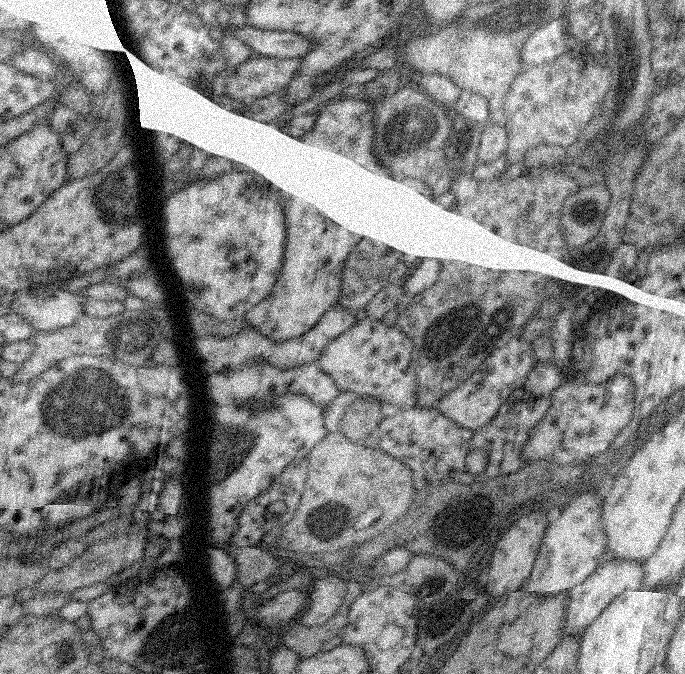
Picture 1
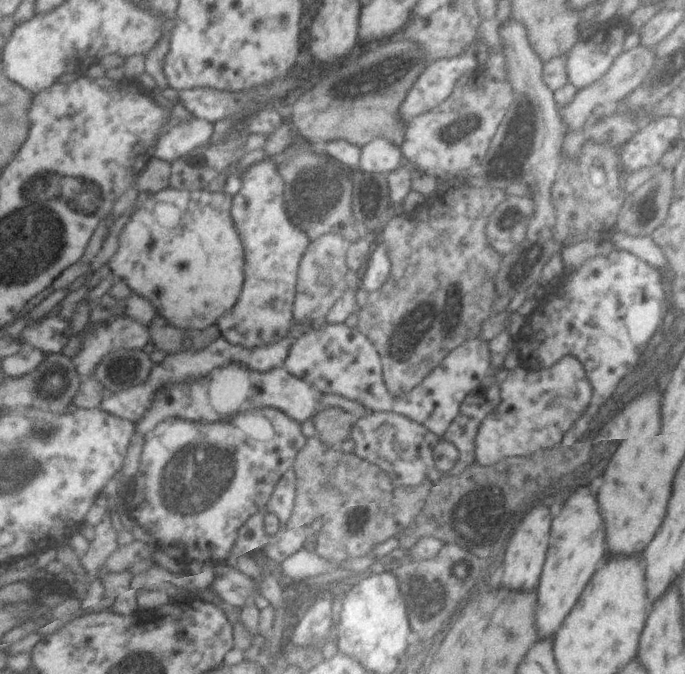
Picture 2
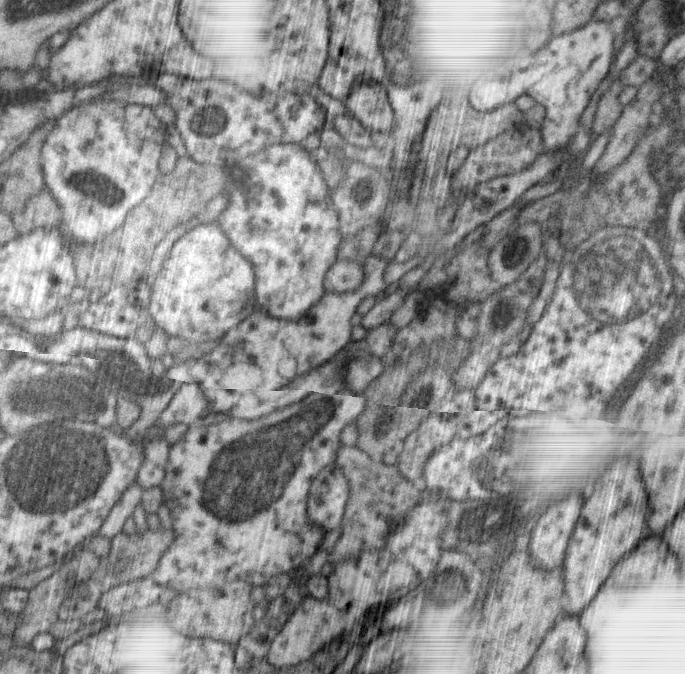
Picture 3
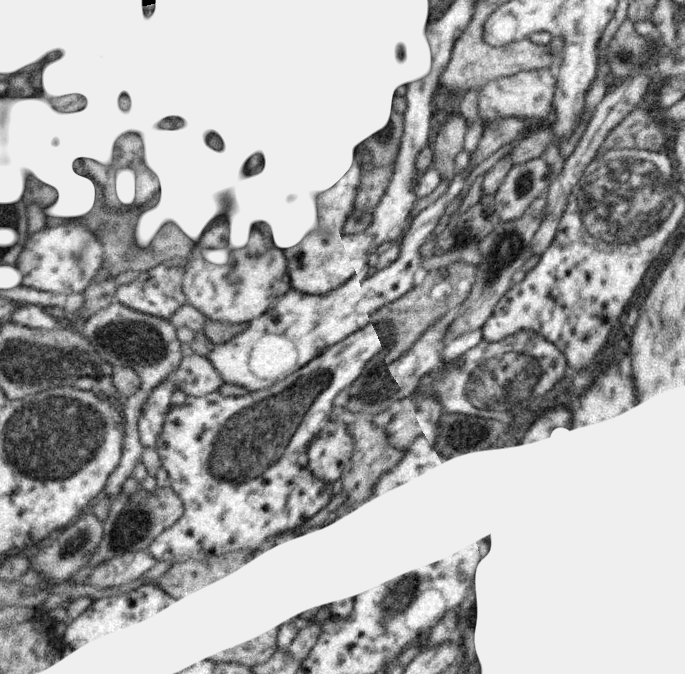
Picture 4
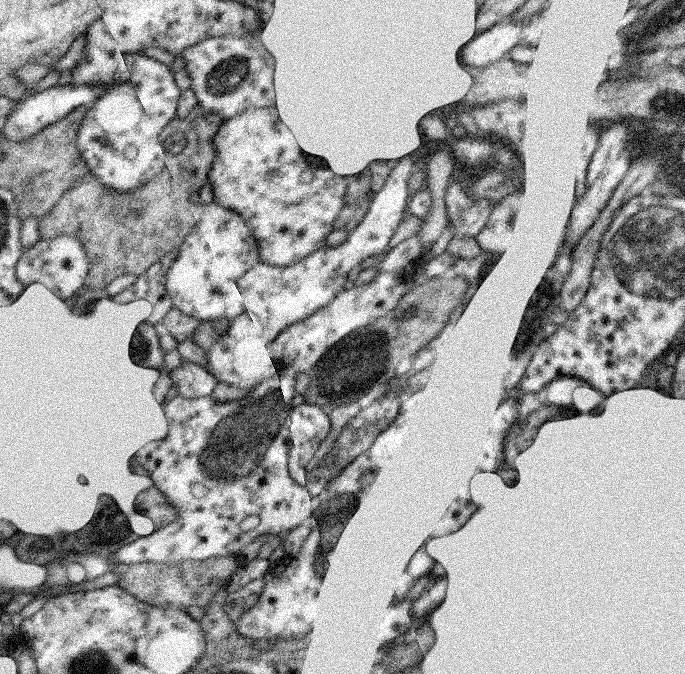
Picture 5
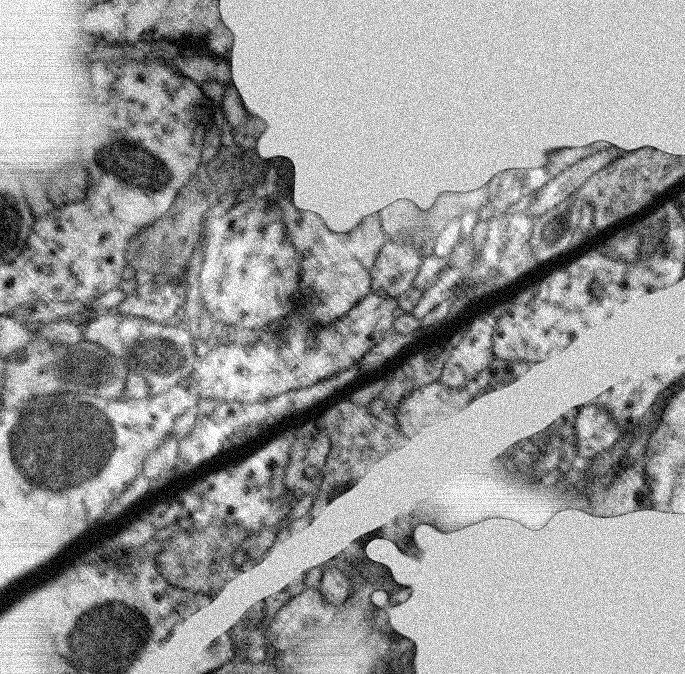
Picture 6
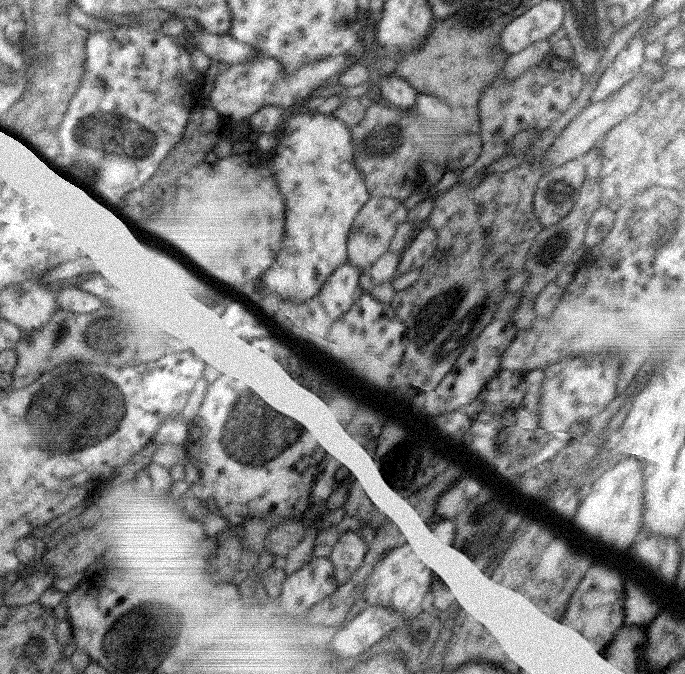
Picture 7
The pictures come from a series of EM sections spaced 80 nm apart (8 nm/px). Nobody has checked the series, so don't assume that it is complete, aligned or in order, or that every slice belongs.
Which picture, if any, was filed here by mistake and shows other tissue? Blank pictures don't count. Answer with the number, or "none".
none

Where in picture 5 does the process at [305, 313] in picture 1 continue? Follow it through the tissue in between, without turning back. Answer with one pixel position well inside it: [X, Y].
[283, 164]

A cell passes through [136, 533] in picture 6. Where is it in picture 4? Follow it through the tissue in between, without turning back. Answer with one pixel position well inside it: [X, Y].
[114, 573]

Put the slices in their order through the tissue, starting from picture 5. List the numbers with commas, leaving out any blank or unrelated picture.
5, 4, 3, 6, 7, 1, 2

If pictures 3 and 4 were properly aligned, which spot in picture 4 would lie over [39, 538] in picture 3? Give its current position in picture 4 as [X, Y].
[41, 508]

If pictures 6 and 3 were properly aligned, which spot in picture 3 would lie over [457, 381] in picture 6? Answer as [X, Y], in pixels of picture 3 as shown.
[476, 433]

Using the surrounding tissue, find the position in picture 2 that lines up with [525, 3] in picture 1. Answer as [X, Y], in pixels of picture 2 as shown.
[409, 48]

